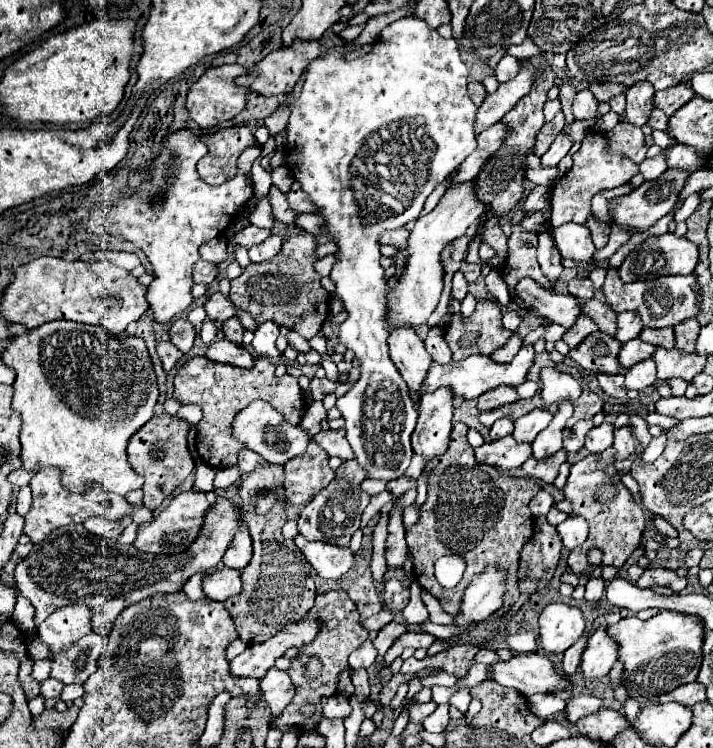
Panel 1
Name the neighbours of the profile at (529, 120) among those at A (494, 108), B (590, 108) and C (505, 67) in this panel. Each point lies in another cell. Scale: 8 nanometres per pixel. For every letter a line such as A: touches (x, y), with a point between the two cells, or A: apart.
A: touches (525, 94)
B: apart
C: apart

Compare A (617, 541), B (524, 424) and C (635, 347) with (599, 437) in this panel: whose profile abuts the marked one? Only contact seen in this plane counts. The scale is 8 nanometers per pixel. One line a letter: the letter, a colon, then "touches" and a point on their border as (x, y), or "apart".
A: touches (601, 452)
B: apart
C: apart

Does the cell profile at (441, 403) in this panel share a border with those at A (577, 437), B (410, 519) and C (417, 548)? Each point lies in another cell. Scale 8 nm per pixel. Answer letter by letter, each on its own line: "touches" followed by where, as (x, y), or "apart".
A: apart
B: apart
C: touches (447, 448)

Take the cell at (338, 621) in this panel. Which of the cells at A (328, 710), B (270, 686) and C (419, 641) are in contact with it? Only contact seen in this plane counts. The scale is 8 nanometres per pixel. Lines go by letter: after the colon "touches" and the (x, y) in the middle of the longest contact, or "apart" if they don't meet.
A: touches (326, 695)
B: touches (293, 696)
C: apart

